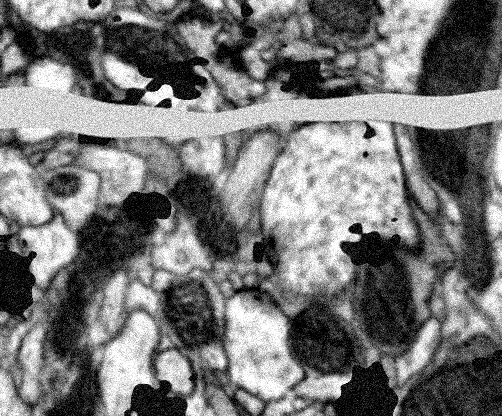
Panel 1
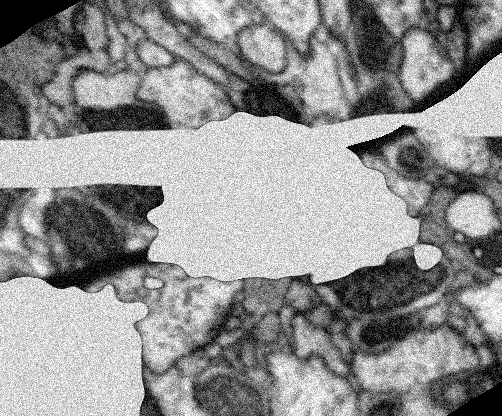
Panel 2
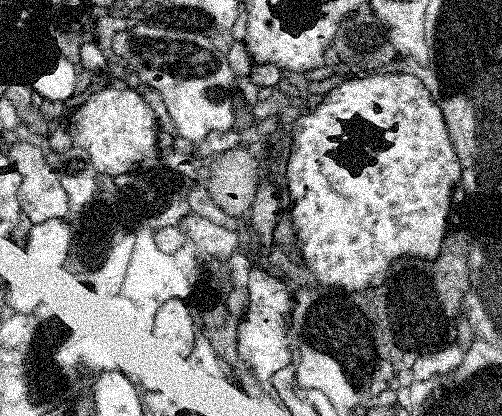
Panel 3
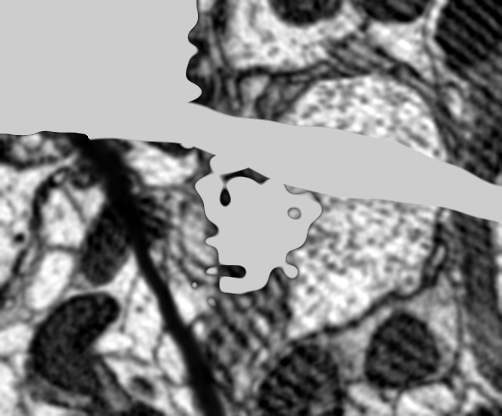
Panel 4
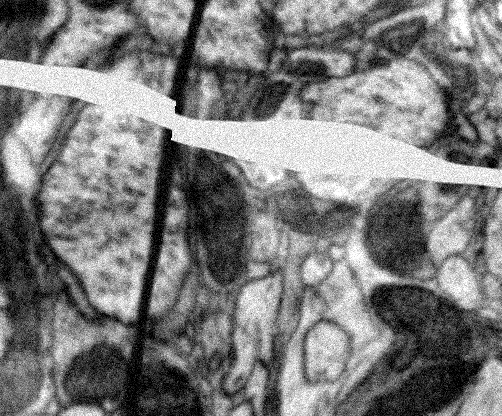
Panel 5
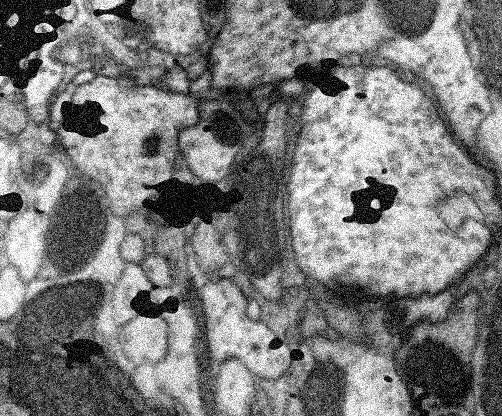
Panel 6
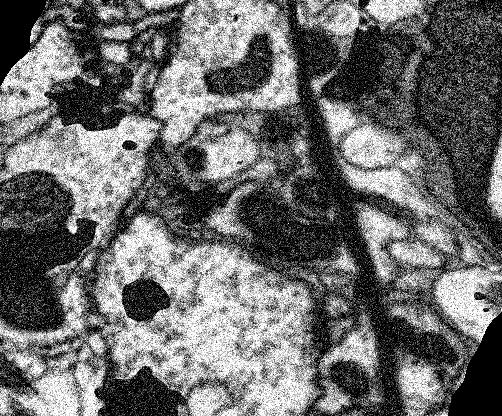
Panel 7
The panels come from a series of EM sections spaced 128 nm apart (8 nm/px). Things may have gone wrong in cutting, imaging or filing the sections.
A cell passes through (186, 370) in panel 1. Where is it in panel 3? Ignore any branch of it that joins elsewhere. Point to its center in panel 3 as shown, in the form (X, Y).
(173, 327)

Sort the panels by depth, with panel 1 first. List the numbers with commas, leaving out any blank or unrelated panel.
1, 2, 3, 4, 5, 6, 7

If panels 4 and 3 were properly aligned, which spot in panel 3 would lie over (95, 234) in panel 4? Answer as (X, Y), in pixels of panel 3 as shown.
(79, 218)

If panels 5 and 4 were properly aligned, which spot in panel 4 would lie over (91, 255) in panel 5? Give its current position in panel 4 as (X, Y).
(410, 255)

